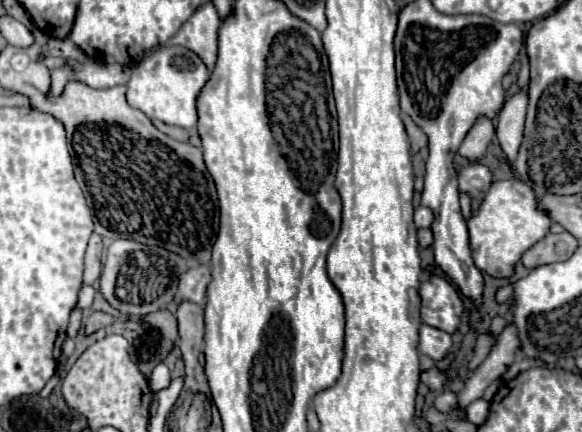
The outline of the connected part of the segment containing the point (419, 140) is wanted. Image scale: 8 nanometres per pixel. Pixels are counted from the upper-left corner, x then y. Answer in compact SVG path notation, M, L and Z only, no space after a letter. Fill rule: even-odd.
M403 117L403 125L409 137L409 145L411 145L411 153L417 153L421 147L427 145L427 137L423 135L423 131L419 131L419 127L415 127L415 123L411 123L411 119Z

